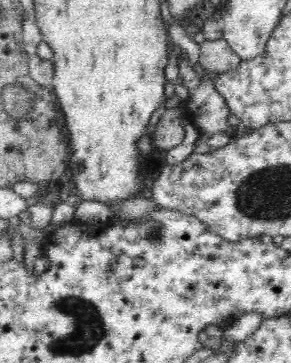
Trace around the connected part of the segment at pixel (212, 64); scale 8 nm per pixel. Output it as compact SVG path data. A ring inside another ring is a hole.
M224 39L205 40L199 44L199 60L206 73L219 75L225 71L236 69L241 62L240 56L233 52Z

